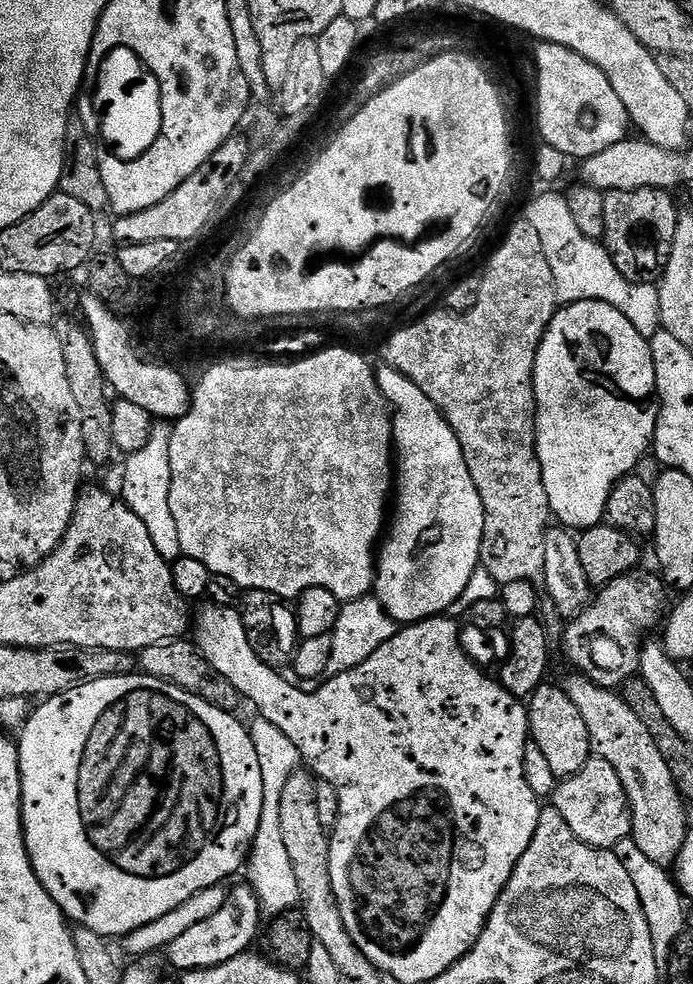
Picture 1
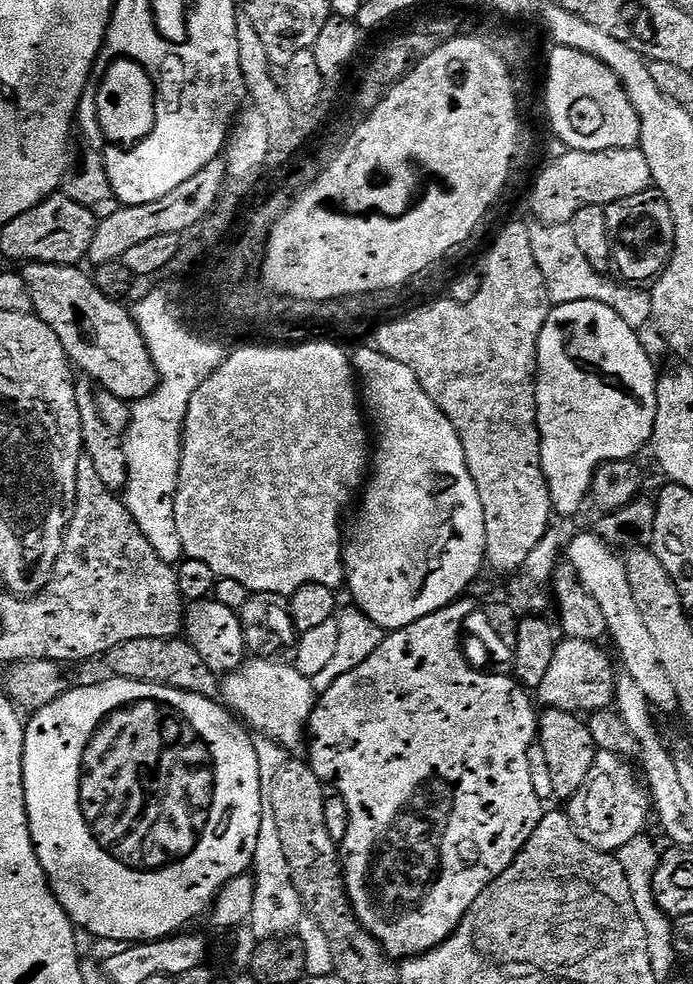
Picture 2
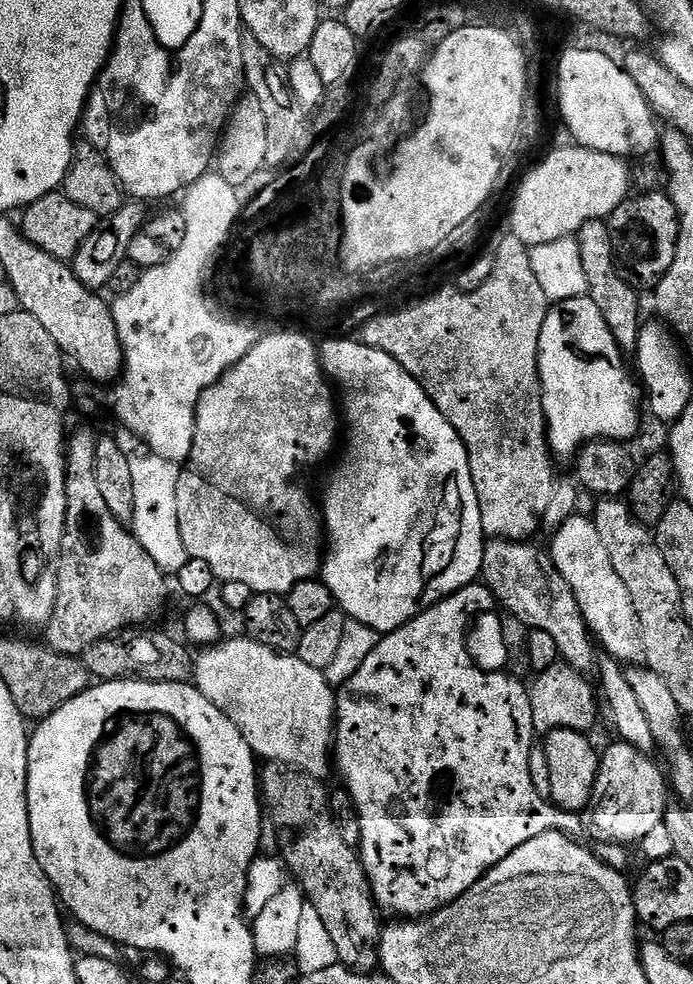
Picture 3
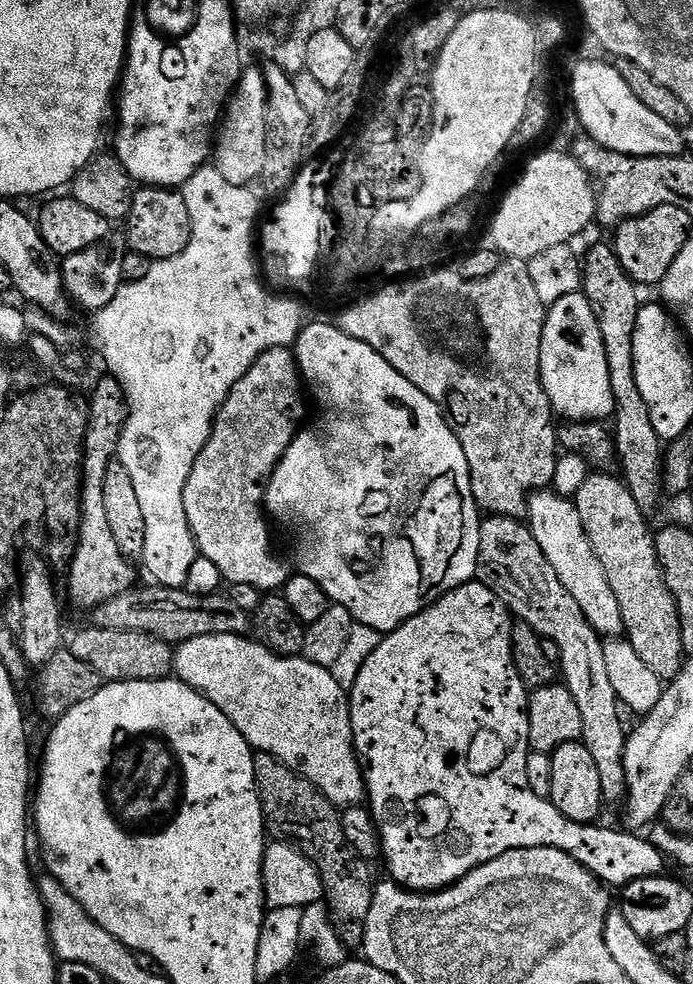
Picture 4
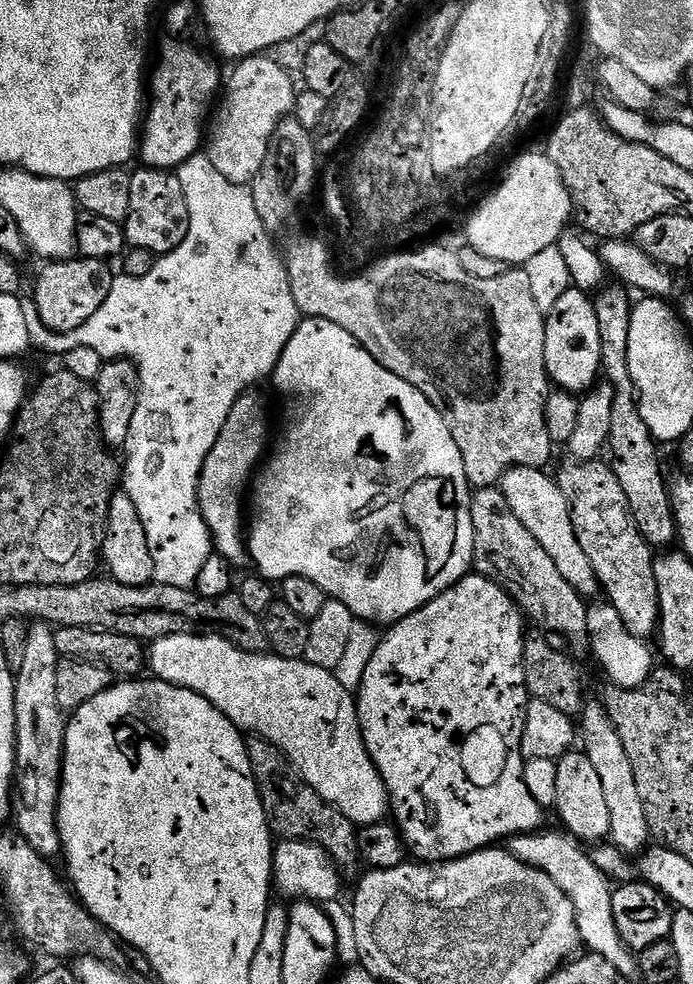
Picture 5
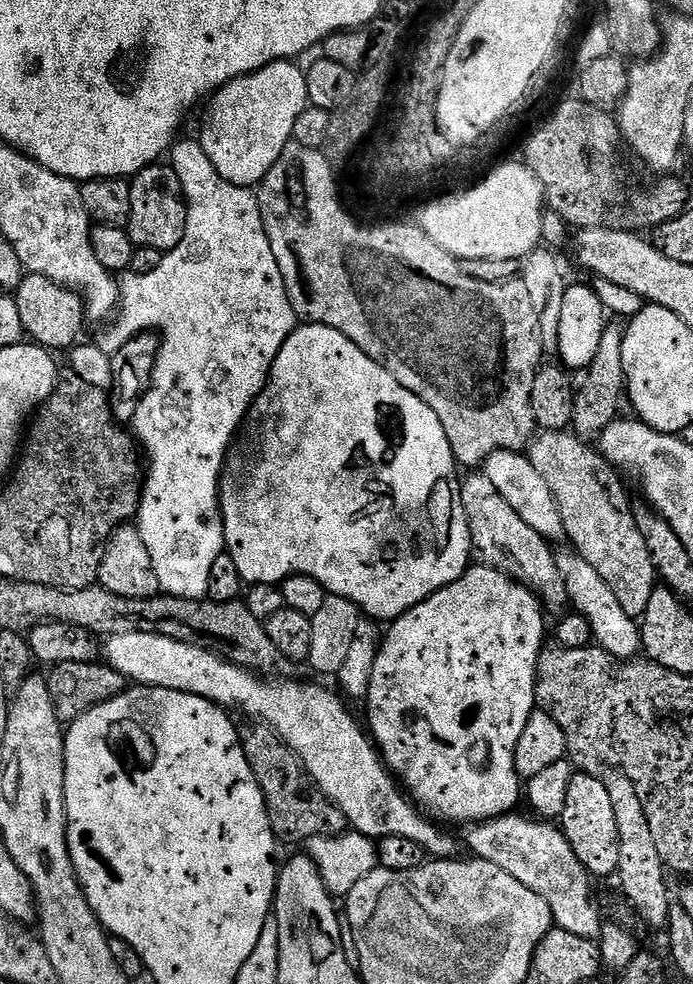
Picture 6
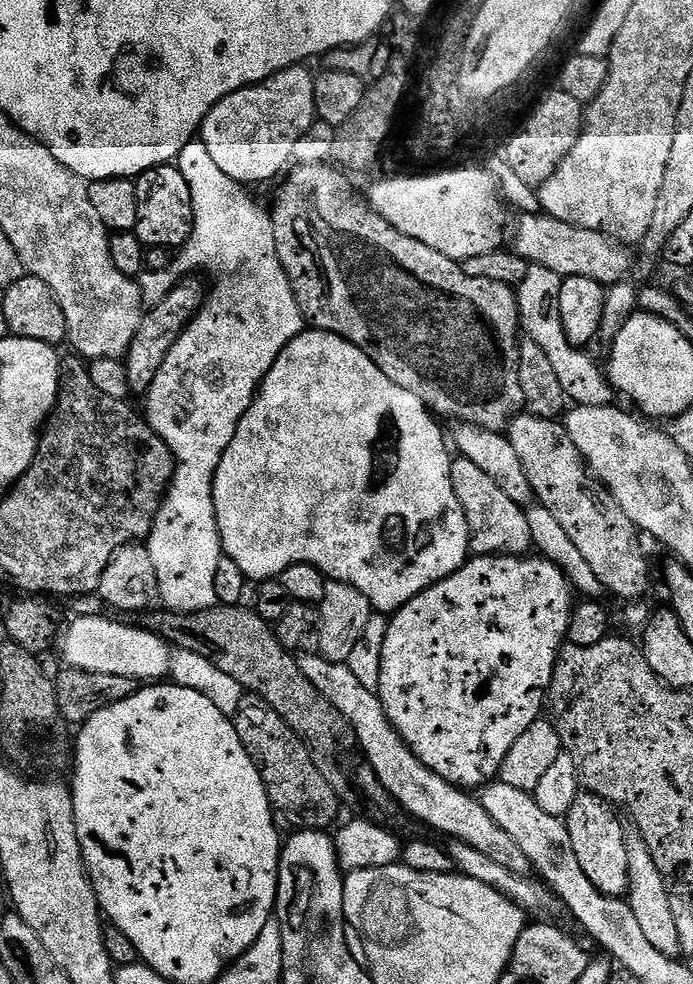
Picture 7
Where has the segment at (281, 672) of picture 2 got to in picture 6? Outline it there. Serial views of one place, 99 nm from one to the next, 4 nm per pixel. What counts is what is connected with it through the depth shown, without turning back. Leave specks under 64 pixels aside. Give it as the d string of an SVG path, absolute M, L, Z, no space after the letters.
M141 632L118 634L107 637L105 644L108 645L105 648L103 645L102 652L103 655L104 652L108 655L105 656L107 664L121 672L133 685L194 694L212 701L213 704L219 704L225 710L241 708L246 715L252 716L248 718L259 718L263 723L270 724L304 763L305 771L311 777L313 784L338 806L338 810L342 810L342 814L355 831L371 837L376 842L379 842L383 836L411 838L413 842L418 842L418 846L428 849L429 857L438 860L451 860L457 855L455 838L450 833L443 832L439 828L439 826L441 827L439 823L429 819L405 795L401 785L394 779L393 773L386 767L377 745L370 739L369 733L367 731L364 733L360 729L359 722L348 713L347 706L330 689L323 688L320 684L295 684L292 680L272 684L257 673L240 668L231 660L213 652L211 648L200 648L196 644L178 642L169 636L142 634Z

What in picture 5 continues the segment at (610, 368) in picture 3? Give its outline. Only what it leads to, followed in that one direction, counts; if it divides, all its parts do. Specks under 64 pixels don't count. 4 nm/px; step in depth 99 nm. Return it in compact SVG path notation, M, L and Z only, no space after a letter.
M576 287L569 288L544 321L546 326L546 370L557 389L583 394L597 383L601 375L602 342L598 338L598 314L593 297Z

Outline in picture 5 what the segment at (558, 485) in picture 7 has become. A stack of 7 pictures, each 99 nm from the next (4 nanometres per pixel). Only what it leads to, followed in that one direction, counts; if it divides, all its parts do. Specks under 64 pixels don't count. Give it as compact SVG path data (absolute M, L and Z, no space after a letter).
M603 459L581 460L568 465L558 475L558 483L562 494L566 494L572 506L572 521L574 534L578 534L578 542L582 542L582 550L586 550L586 558L590 558L590 566L594 566L594 574L598 578L601 589L606 593L607 599L619 617L625 623L630 633L640 640L647 641L655 637L660 623L660 603L658 602L658 582L654 582L654 549L644 540L638 532L634 518L631 517L630 506L627 504L625 491L615 477L614 470Z

